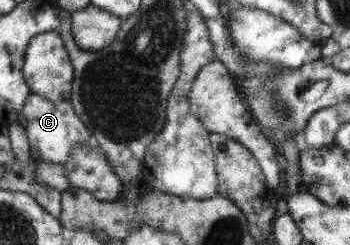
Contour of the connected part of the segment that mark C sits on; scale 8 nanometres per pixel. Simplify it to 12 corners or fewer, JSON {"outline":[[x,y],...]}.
{"outline":[[31,93],[17,122],[30,153],[64,165],[94,142],[70,100]]}

